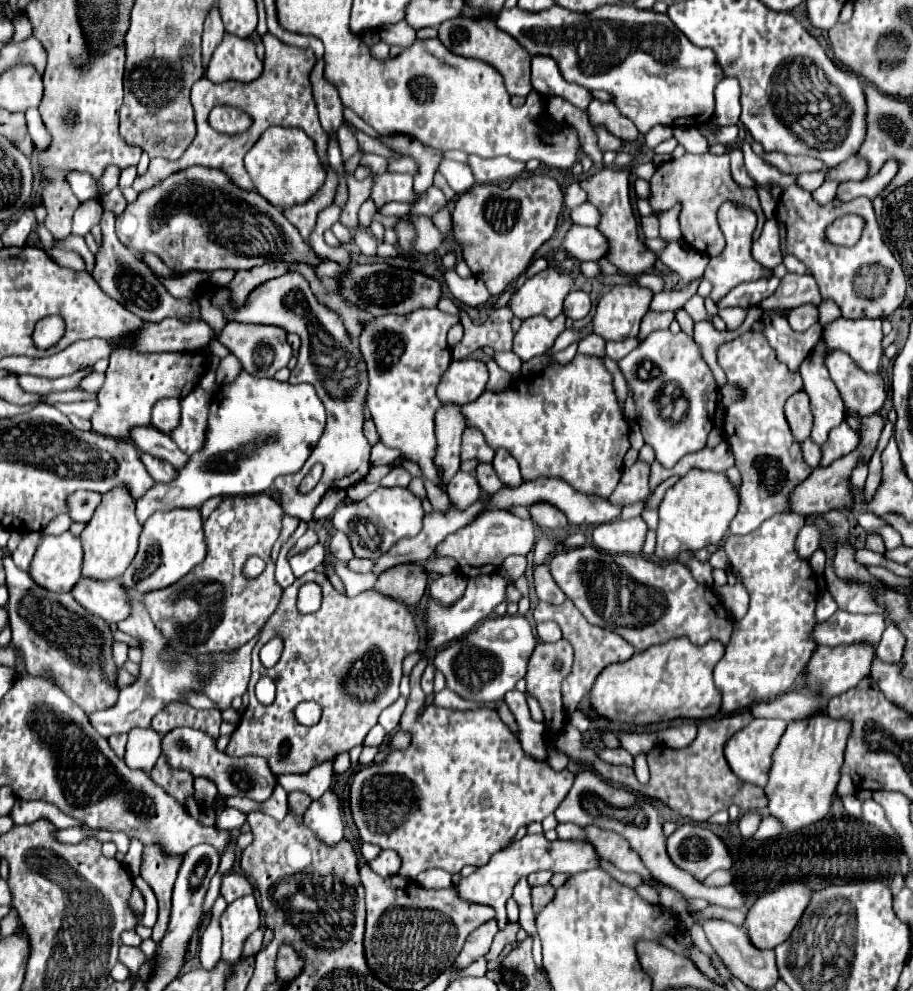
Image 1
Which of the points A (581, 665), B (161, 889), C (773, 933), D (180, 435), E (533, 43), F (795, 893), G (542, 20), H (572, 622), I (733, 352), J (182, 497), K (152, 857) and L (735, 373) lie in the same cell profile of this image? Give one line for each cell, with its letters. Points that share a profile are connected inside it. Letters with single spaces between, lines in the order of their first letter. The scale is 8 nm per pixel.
A H
B K
C F
D
E G
I L
J

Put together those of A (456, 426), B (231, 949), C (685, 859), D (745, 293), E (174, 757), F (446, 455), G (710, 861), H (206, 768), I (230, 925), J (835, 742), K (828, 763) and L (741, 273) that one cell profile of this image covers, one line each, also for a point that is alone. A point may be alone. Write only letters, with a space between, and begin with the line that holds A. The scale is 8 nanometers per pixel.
A F
B I
C G
D
E H
J K
L

